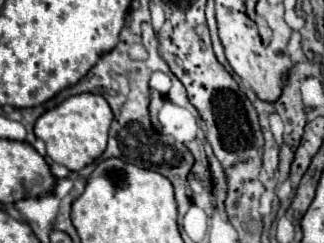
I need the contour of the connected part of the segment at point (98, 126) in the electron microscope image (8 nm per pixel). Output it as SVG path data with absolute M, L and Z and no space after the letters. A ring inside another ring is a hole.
M86 92L86 94L70 96L60 106L46 110L36 120L34 134L46 144L48 158L66 166L68 170L80 170L104 152L110 122L112 122L112 110L108 102L100 94Z

